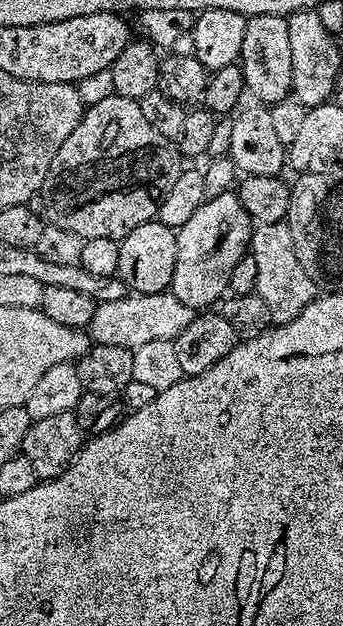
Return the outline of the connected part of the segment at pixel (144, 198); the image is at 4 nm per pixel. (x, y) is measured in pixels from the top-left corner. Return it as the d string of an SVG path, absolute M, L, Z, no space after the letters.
M117 95L100 99L100 103L83 112L80 123L76 123L76 131L60 143L60 151L56 151L56 159L52 159L52 167L48 167L48 175L42 184L40 209L49 224L64 227L64 231L72 231L84 239L119 242L128 231L140 227L140 223L157 218L158 205L183 170L184 161L175 142L160 135L160 131L144 119L144 111L140 111L138 102Z

